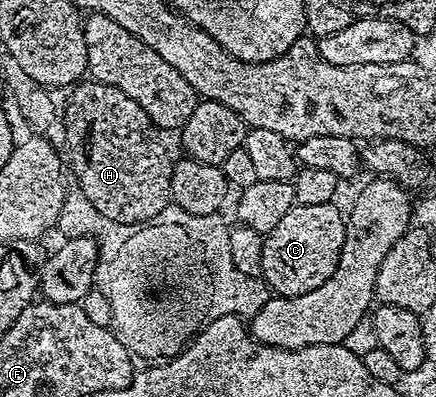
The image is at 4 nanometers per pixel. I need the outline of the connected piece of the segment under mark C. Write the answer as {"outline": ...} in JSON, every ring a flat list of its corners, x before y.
{"outline":[[334,202,325,205,292,205,289,213,285,213,285,217,281,217,281,221,277,221,277,225,266,232,261,253,261,279,276,296,284,299,301,297,301,293,309,293,325,285,333,269,337,269,347,225,344,212,339,212,335,206]]}

